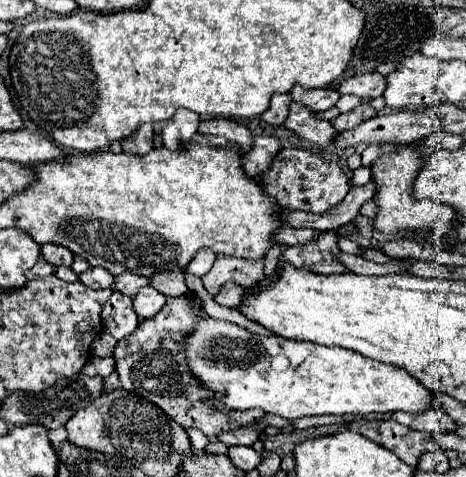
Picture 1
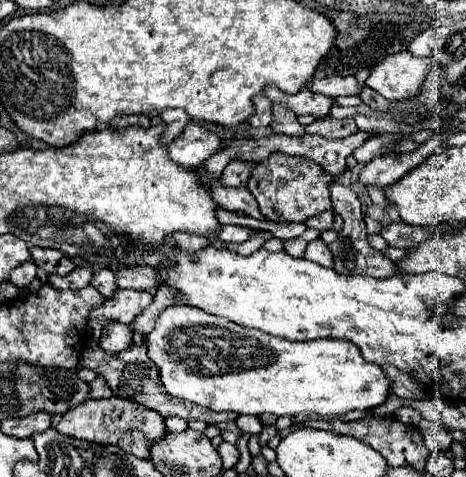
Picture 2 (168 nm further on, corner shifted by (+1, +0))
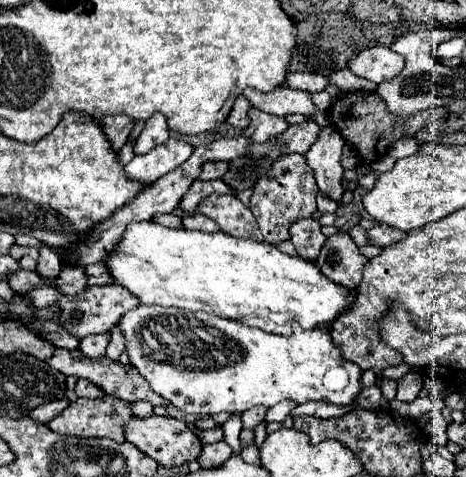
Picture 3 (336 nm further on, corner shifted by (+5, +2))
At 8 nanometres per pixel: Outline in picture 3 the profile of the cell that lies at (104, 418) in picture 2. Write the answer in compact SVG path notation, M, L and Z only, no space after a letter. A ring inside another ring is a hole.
M104 395L102 399L76 399L54 417L48 427L62 435L110 437L114 441L124 441L122 425L126 425L126 417L132 417L130 403Z

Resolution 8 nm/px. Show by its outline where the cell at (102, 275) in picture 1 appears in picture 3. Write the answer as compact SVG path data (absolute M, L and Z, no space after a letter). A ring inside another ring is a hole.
M18 269L16 273L10 275L8 285L18 293L26 293L26 289L36 289L36 287L42 287L42 285L52 285L54 287L54 281L38 281L38 275L34 271Z

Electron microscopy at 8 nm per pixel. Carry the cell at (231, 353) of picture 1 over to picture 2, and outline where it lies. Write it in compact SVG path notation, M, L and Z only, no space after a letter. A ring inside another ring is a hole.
M172 307L162 311L158 323L150 335L144 337L150 351L150 359L160 367L160 379L166 391L178 399L204 405L212 411L226 411L238 415L262 415L274 413L298 415L344 415L348 411L372 411L386 403L392 393L392 381L382 371L380 365L366 363L354 347L354 343L344 339L316 339L294 343L280 337L270 337L264 331L248 329L218 315L208 315L198 307Z

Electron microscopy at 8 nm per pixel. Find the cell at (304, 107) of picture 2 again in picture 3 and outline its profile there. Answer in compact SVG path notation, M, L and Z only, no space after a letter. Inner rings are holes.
M276 87L274 91L262 93L256 89L244 89L242 95L252 103L252 107L262 109L264 113L286 117L290 113L302 113L302 115L314 115L314 121L320 127L330 127L330 121L326 121L326 111L320 111L312 99L310 93L294 91L290 87Z

